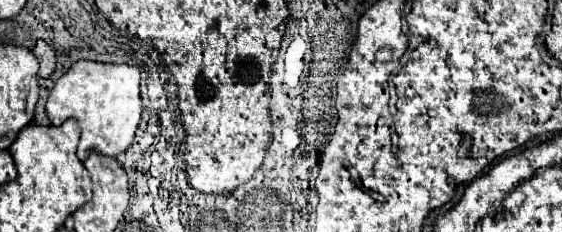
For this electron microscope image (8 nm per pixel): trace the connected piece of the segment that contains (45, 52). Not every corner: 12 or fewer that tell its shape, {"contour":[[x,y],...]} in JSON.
{"contour":[[38,40],[34,52],[40,62],[40,78],[56,70],[56,54],[52,46]]}

